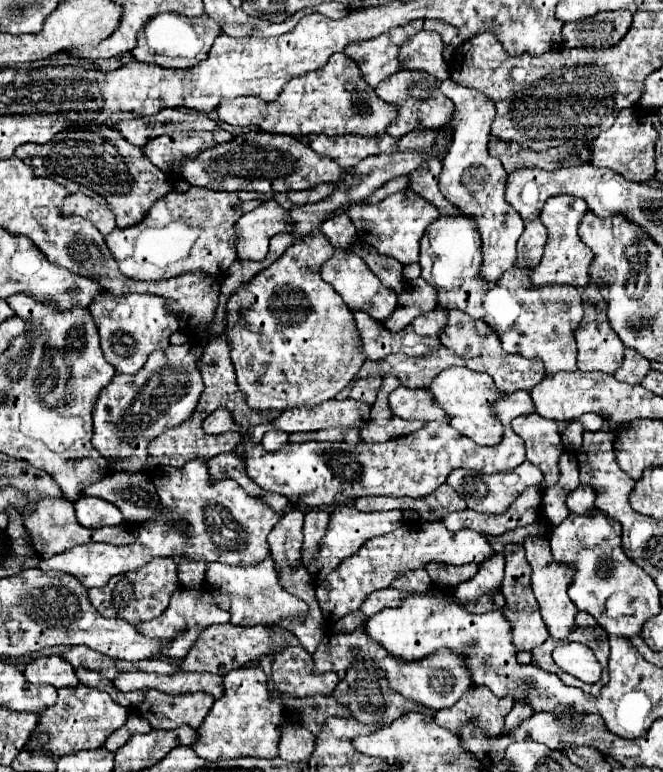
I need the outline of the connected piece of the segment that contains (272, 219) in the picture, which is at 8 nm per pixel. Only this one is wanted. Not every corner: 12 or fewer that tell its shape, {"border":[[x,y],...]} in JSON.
{"border":[[266,201],[234,225],[238,259],[262,261],[268,241],[290,231],[286,211]]}

